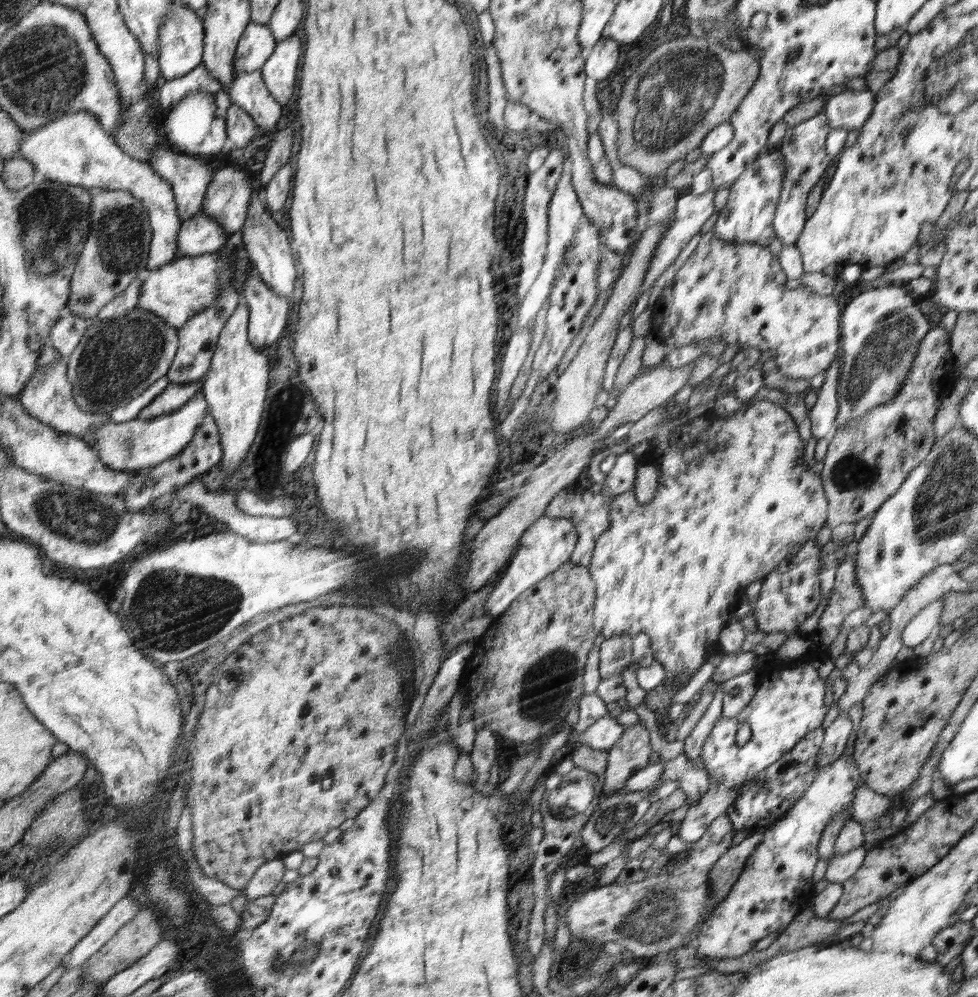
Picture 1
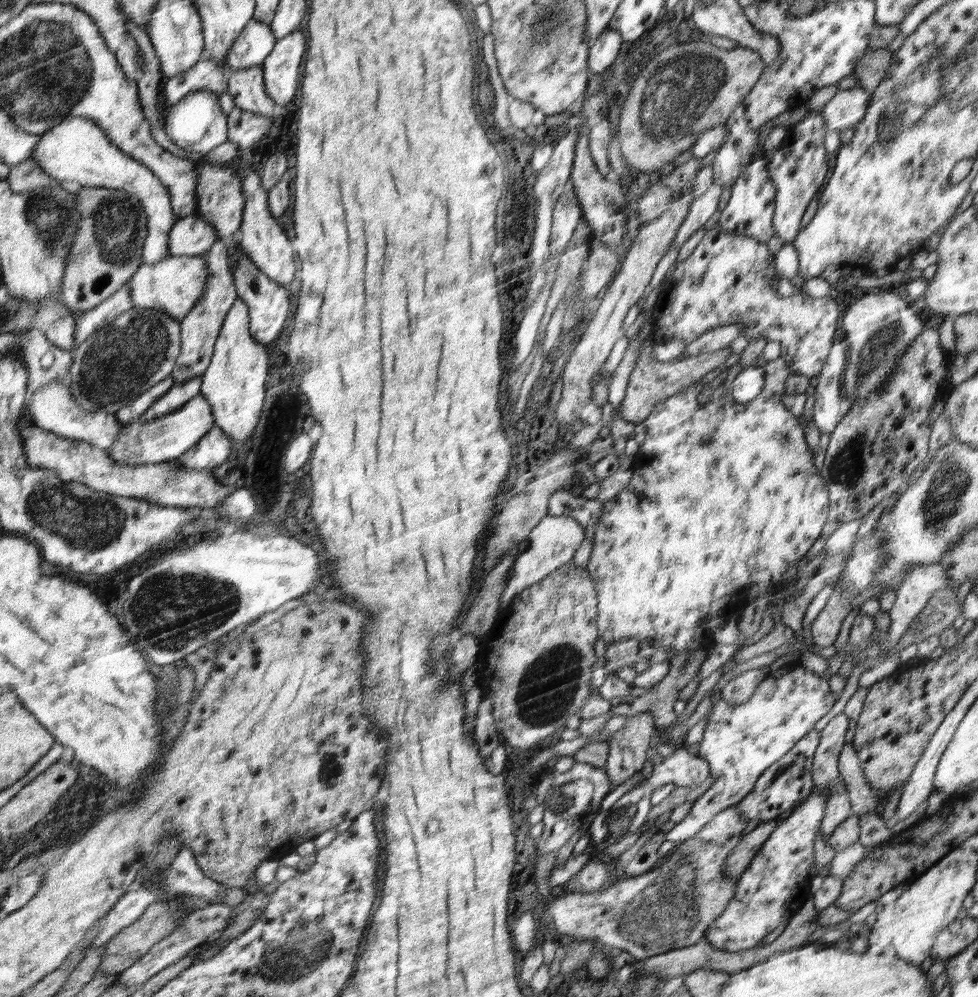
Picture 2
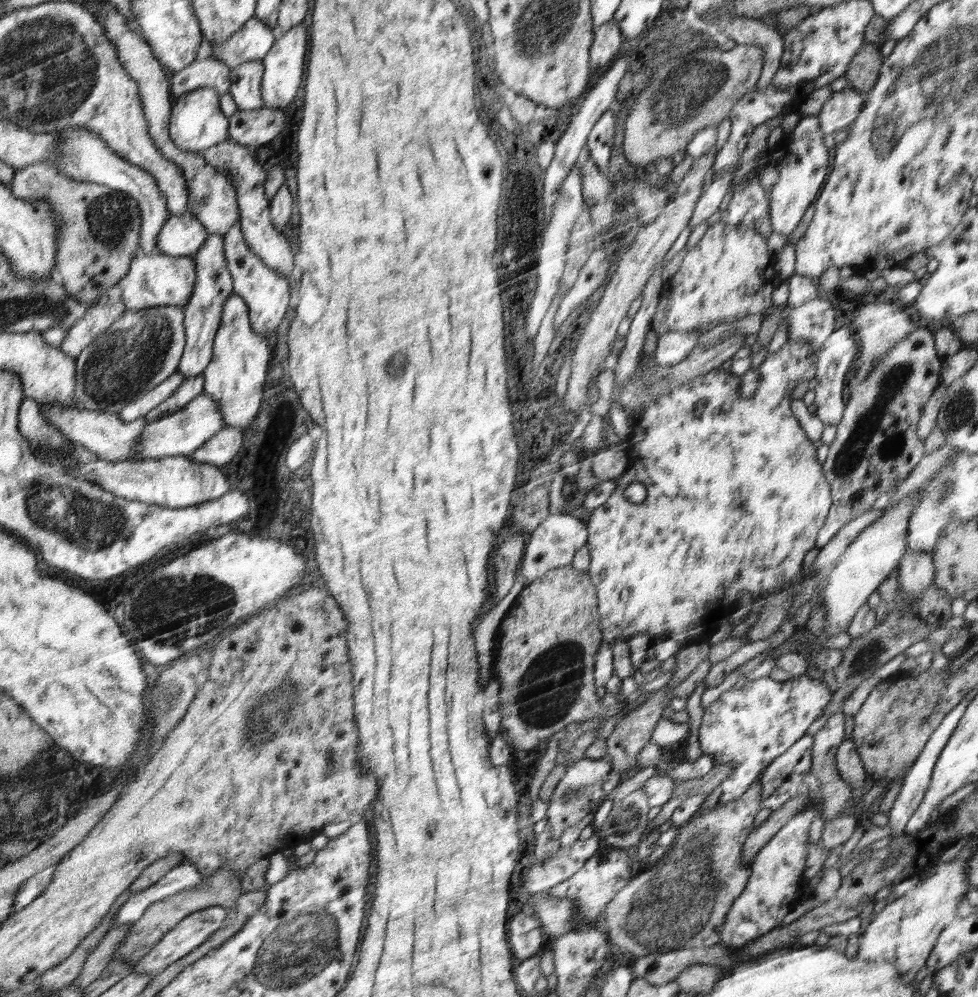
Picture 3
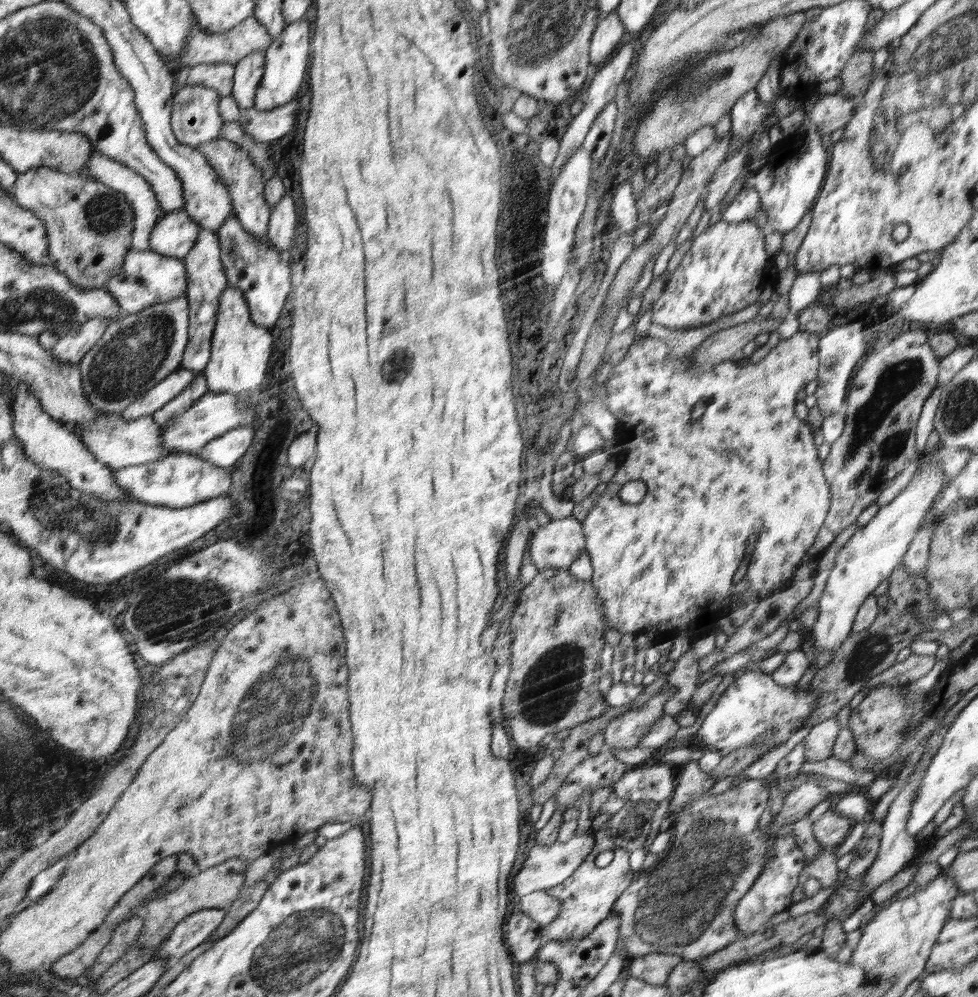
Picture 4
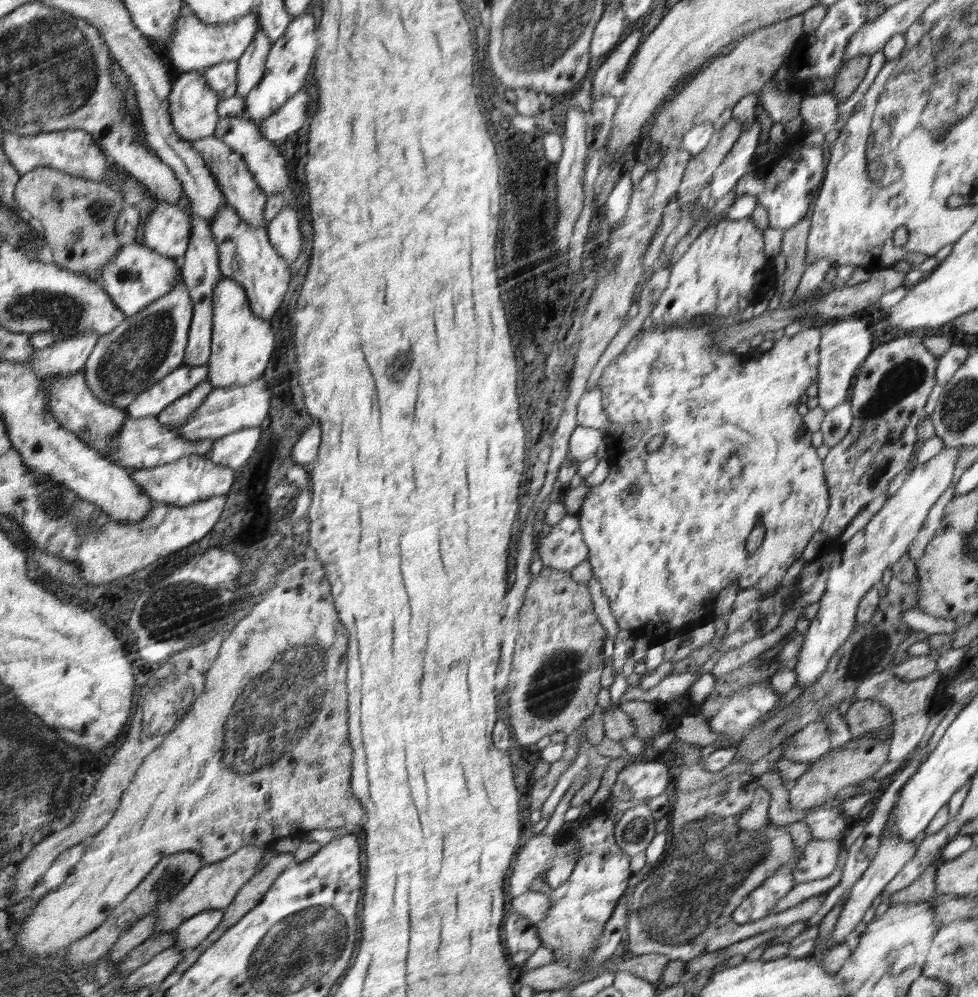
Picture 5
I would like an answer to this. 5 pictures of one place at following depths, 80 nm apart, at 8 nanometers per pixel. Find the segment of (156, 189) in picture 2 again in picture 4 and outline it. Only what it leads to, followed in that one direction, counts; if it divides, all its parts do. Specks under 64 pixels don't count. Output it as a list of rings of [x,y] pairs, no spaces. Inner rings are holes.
[[[98,149],[91,150],[83,172],[79,174],[92,180],[103,182],[114,190],[119,190],[122,194],[127,194],[128,202],[133,204],[132,210],[136,211],[134,215],[135,220],[133,221],[134,230],[130,238],[132,248],[136,250],[149,250],[151,246],[149,238],[151,238],[151,233],[157,225],[157,222],[161,220],[161,214],[163,214],[164,210],[148,179],[144,178],[144,175],[137,173],[132,167],[128,167],[116,159],[108,158]]]

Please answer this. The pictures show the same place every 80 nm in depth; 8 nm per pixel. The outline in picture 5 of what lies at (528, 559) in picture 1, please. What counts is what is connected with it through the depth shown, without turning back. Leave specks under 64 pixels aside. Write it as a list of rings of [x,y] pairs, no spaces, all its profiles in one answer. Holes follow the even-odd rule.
[[[577,514],[562,518],[548,534],[538,534],[537,541],[535,552],[543,568],[571,571],[588,558]]]

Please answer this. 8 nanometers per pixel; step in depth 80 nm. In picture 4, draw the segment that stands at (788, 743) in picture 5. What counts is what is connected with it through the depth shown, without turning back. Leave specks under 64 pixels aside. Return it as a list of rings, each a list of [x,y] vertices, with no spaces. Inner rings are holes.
[[[836,717],[815,724],[803,740],[806,747],[804,758],[809,762],[820,762],[831,758],[840,729]]]

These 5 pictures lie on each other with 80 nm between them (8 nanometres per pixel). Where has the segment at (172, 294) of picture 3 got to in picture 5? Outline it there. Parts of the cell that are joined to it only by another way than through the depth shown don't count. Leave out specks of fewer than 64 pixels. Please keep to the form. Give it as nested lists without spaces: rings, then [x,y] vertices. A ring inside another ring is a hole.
[[[126,242],[111,262],[104,265],[94,281],[110,295],[125,317],[142,312],[149,304],[166,297],[176,287],[180,276],[180,260],[162,255],[145,244]]]

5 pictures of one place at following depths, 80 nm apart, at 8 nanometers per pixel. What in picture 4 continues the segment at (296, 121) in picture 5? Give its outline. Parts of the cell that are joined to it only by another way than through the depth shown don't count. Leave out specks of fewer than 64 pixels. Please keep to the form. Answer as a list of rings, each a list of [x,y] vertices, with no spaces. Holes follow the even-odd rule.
[[[298,98],[271,111],[243,109],[237,120],[255,142],[272,142],[293,130],[298,113]]]

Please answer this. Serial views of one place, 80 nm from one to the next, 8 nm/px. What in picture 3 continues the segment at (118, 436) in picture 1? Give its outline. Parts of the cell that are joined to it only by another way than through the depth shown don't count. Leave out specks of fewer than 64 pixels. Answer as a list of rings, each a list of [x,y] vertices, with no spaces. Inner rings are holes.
[[[202,392],[178,412],[156,420],[156,422],[148,423],[137,438],[135,450],[137,450],[140,461],[189,455],[202,448],[210,438],[216,436],[224,428],[226,428],[226,418],[223,418],[220,402]]]

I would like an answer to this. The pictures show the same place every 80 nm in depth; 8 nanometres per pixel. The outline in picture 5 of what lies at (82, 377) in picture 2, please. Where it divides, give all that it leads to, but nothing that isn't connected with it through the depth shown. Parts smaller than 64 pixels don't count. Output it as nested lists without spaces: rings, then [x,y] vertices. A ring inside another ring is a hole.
[[[180,269],[179,282],[166,297],[159,298],[160,302],[154,302],[152,306],[148,305],[146,309],[134,316],[124,316],[124,321],[118,328],[99,338],[82,371],[88,388],[100,402],[125,409],[140,393],[162,381],[168,373],[174,372],[183,364],[192,315],[194,314],[192,299],[187,287],[187,284],[184,284],[184,280],[182,280]]]

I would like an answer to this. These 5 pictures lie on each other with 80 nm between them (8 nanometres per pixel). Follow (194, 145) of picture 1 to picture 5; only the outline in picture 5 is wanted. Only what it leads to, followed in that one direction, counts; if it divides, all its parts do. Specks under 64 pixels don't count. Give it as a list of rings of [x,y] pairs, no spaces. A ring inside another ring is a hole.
[[[202,69],[188,73],[179,72],[176,76],[176,83],[171,88],[170,111],[176,134],[190,144],[202,138],[212,137],[215,129],[218,128],[220,117],[239,117],[246,112],[246,102],[241,96],[235,95],[233,98],[220,101],[219,95],[207,83],[207,76],[204,72],[206,70]]]

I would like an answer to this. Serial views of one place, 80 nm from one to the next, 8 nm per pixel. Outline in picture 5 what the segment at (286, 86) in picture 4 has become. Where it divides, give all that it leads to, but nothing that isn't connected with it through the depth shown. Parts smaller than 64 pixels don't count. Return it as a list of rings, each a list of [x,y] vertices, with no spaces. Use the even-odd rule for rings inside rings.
[[[308,11],[302,16],[294,17],[284,35],[272,43],[268,53],[262,79],[252,88],[246,98],[246,112],[252,122],[267,120],[276,114],[284,104],[304,86],[308,70],[314,62],[314,56],[319,52],[319,38],[317,38],[316,18]]]

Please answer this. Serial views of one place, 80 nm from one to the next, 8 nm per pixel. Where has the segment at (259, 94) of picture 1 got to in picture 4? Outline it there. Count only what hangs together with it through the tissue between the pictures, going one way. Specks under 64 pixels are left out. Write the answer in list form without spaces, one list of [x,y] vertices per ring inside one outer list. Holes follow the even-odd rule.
[[[264,51],[252,53],[234,65],[235,74],[231,96],[238,102],[241,110],[253,108],[254,93],[263,76],[265,53]]]

